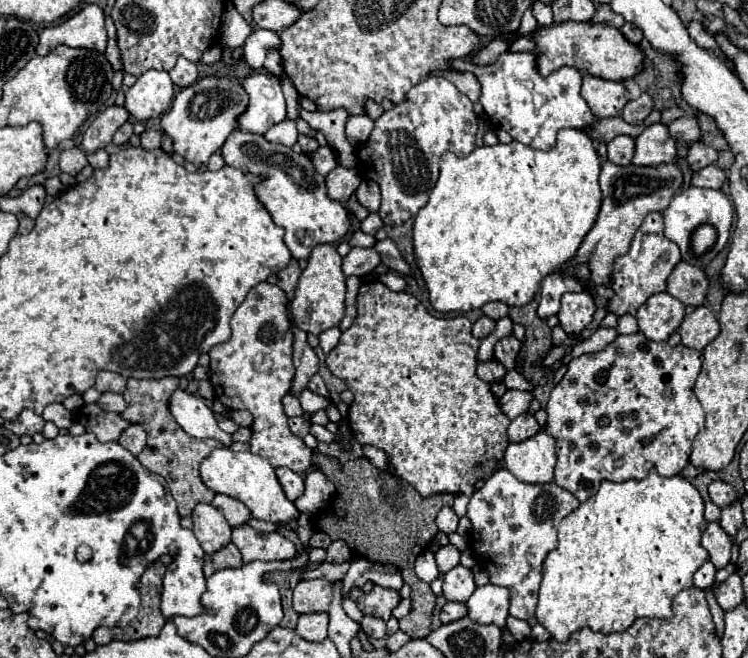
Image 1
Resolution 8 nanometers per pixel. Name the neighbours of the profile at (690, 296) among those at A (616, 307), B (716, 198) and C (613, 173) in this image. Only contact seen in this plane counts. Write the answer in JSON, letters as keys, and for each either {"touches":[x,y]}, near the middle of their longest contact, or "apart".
{"A":{"touches":[670,274]},"B":{"touches":[692,264]},"C":"apart"}

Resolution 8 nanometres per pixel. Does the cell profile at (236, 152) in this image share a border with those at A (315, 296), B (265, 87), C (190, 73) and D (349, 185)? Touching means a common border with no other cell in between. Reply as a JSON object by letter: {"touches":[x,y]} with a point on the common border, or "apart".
{"A":{"touches":[315,246]},"B":{"touches":[249,132]},"C":"apart","D":{"touches":[330,196]}}

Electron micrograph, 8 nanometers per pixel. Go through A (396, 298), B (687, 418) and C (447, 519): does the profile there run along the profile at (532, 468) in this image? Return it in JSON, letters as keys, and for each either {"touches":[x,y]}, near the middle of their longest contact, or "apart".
{"A":{"touches":[504,453]},"B":{"touches":[555,451]},"C":"apart"}

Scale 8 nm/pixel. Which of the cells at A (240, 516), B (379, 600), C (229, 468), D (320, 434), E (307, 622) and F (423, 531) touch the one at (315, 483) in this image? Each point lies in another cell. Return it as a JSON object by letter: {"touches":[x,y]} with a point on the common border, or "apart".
{"A":"apart","B":"apart","C":{"touches":[296,507]},"D":"apart","E":"apart","F":{"touches":[330,482]}}

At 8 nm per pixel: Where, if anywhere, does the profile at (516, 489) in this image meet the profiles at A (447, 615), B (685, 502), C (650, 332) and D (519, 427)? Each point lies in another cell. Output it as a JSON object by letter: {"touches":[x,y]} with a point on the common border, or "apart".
{"A":"apart","B":{"touches":[548,553]},"C":"apart","D":"apart"}

